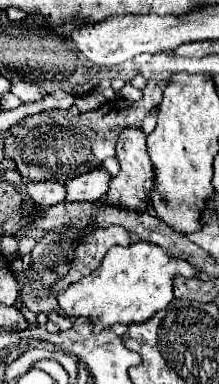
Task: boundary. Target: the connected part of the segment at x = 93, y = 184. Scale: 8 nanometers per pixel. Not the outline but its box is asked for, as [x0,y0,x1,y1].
[65,167,109,203]

